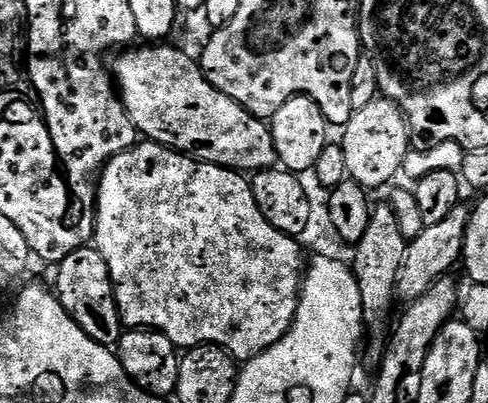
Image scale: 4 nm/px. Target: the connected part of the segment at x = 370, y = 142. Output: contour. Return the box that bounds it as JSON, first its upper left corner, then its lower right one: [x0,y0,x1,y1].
[341,98,412,190]

